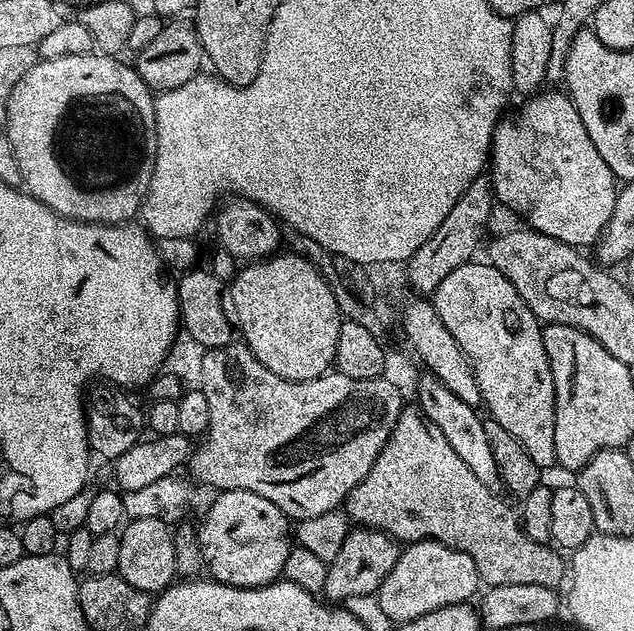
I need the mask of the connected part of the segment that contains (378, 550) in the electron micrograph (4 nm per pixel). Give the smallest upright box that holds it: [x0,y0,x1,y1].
[322,528,401,603]

